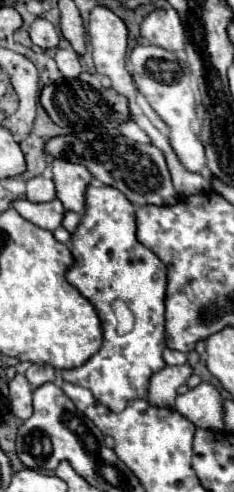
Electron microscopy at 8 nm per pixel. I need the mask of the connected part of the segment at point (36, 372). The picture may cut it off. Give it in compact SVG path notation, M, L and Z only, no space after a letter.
M33 363L33 365L27 369L25 377L29 379L29 383L31 383L33 387L39 387L39 385L43 385L43 383L47 383L47 381L55 381L57 369L51 367L51 365L35 365L35 363Z

